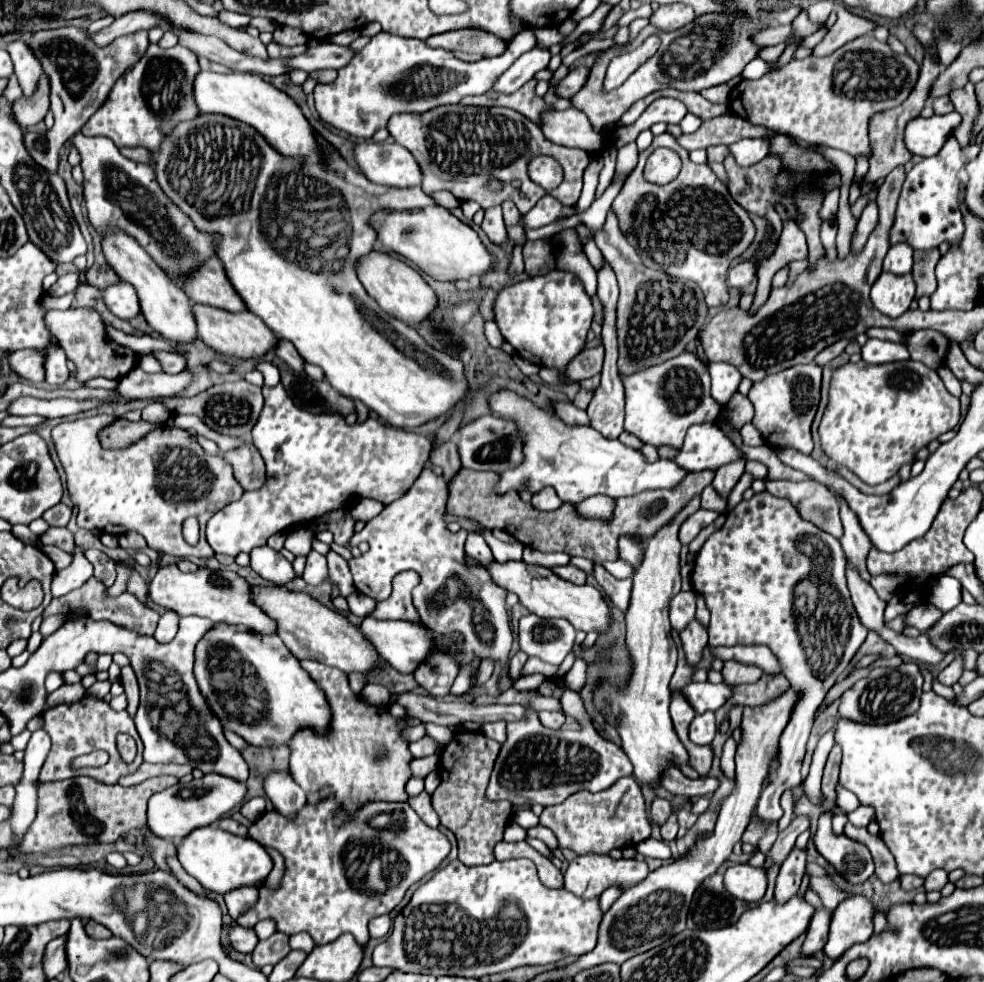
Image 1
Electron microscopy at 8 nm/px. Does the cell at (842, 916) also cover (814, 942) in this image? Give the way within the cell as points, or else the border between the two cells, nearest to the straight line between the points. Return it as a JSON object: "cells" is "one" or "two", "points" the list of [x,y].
{"cells":"two","points":[[822,951],[824,949],[826,940],[828,939],[829,919],[831,918],[831,913]]}

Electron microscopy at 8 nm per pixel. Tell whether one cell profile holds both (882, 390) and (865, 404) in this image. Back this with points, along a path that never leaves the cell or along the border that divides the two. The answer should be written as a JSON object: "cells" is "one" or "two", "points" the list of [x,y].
{"cells":"one","points":[[874,400]]}

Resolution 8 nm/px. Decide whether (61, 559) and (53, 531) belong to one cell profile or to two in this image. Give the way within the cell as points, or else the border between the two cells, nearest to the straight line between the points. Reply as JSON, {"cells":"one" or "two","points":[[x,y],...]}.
{"cells":"two","points":[[40,545],[54,545],[58,546],[58,548],[61,548],[62,550],[65,550],[67,553],[73,553]]}

